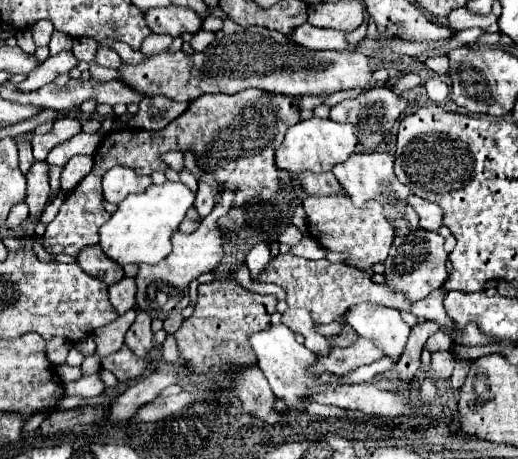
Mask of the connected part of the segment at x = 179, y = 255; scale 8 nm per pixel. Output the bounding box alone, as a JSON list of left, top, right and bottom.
[136,190,236,318]

